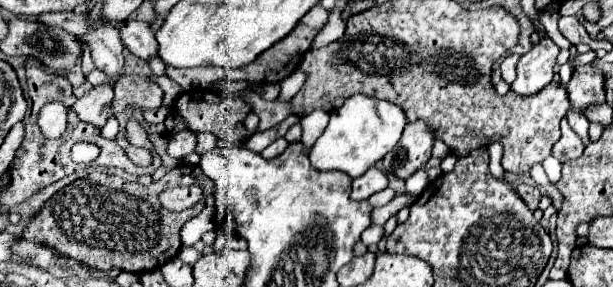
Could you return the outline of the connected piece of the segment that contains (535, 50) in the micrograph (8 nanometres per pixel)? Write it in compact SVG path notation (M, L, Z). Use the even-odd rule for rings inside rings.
M550 37L540 39L538 45L534 45L526 55L520 57L516 65L516 79L510 85L510 89L516 95L534 95L542 91L552 81L552 67L556 63L556 55L560 53L558 45L552 43Z

